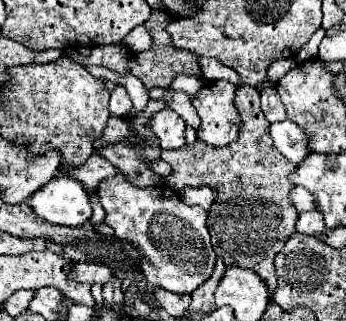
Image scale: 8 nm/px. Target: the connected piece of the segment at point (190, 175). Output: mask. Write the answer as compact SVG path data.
M243 86L243 90L237 90L235 106L241 116L239 138L233 144L221 148L209 146L197 138L195 144L183 146L179 150L161 150L161 158L171 164L171 174L165 176L163 182L177 192L183 186L211 186L213 192L219 194L219 208L209 210L209 224L207 224L215 254L225 262L225 266L241 266L257 272L261 280L267 284L269 294L273 294L277 288L273 258L279 254L285 242L295 234L295 222L299 218L299 212L295 210L289 198L289 192L295 188L295 184L289 180L289 174L295 172L297 166L291 164L287 158L283 158L279 150L273 146L273 140L269 136L269 122L263 118L257 90L251 90L251 86Z

